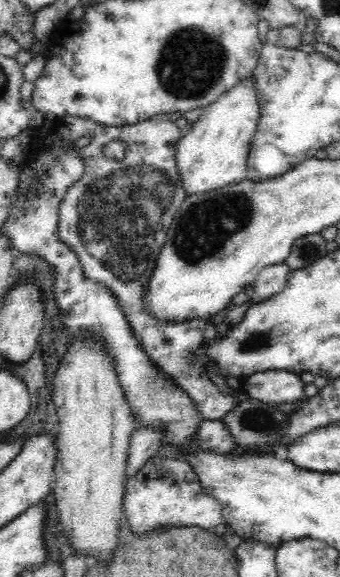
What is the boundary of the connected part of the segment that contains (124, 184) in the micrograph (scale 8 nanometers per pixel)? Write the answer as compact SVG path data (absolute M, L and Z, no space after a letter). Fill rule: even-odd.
M167 115L149 117L147 120L137 124L125 124L125 126L103 127L99 123L89 119L81 119L79 116L63 116L54 120L49 128L50 134L54 136L52 142L41 152L35 155L35 160L29 162L29 192L26 200L35 200L39 196L40 178L53 168L53 164L68 152L78 152L84 171L81 178L73 184L69 184L64 198L61 200L59 209L59 220L57 220L57 237L63 241L73 253L77 255L82 266L85 279L95 281L103 285L107 291L112 292L117 299L121 313L128 320L129 329L139 341L139 347L150 356L150 360L160 366L160 370L172 375L177 380L180 388L184 390L197 406L200 420L217 420L225 417L237 407L240 401L233 397L225 397L219 388L207 377L207 373L201 364L196 362L196 351L203 342L205 322L203 318L183 320L181 323L165 323L164 320L154 318L147 313L145 307L145 292L148 291L150 276L153 276L153 269L157 266L158 254L166 240L166 231L173 220L173 216L180 208L182 202L187 200L187 192L181 185L181 176L177 168L177 144L183 136L183 132L177 128L175 122L168 119ZM84 135L91 135L91 144L85 147L75 147L75 142ZM105 144L121 144L125 148L125 156L104 156L102 148Z

